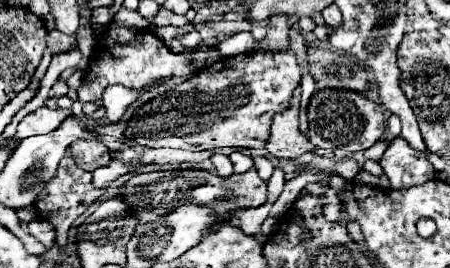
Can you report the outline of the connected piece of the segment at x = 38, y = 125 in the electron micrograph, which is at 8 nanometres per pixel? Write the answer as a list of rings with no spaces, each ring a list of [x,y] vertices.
[[[40,107],[36,111],[32,111],[30,115],[26,115],[20,123],[18,123],[18,133],[16,133],[16,141],[22,141],[26,137],[32,135],[44,135],[54,131],[56,127],[60,127],[60,123],[70,115],[68,109],[58,109],[52,111],[48,107]]]

